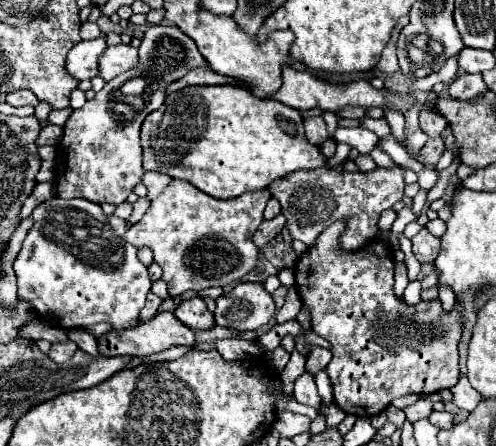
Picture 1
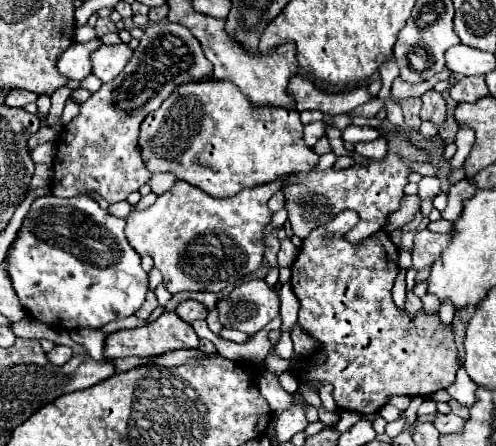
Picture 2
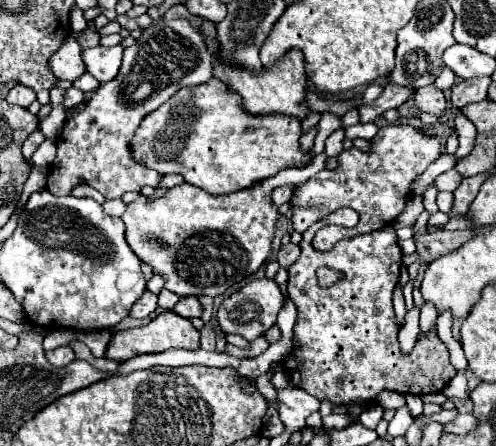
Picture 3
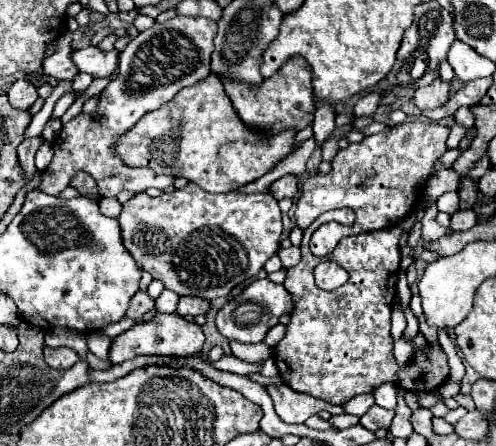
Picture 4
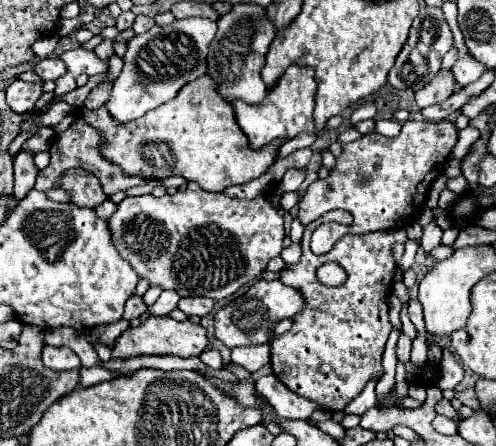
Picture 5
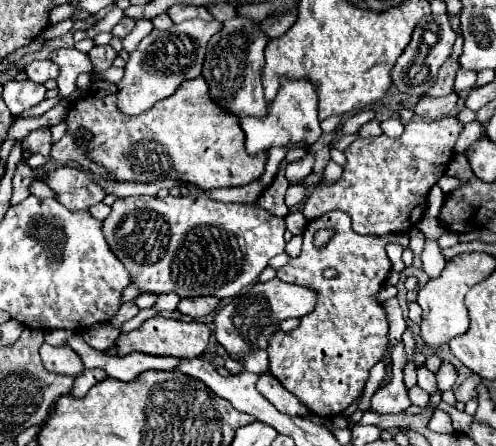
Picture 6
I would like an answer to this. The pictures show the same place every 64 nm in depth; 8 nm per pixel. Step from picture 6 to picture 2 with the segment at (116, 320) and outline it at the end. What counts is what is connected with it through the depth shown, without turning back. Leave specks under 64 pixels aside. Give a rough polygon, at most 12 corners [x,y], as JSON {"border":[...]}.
{"border":[[152,290],[146,294],[146,302],[136,310],[136,318],[148,320],[158,308],[156,294]]}

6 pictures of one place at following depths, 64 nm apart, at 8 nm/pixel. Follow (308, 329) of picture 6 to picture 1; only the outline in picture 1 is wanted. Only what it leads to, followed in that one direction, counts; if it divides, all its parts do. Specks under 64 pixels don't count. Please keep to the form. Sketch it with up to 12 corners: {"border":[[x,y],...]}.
{"border":[[336,220],[294,266],[352,416],[458,382],[460,308],[394,296]]}

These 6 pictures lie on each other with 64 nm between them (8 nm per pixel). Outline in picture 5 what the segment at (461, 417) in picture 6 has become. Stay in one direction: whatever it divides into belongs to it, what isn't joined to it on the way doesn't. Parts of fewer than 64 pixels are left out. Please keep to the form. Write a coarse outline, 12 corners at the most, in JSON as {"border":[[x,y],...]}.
{"border":[[444,398],[438,402],[436,412],[448,416],[460,426],[460,418],[458,410],[452,408]]}

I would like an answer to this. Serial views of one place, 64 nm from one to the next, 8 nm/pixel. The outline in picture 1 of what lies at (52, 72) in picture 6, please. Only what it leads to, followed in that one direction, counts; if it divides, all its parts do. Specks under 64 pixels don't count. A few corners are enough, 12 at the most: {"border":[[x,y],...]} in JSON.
{"border":[[106,40],[78,42],[66,56],[66,72],[76,80],[96,76],[96,56]]}

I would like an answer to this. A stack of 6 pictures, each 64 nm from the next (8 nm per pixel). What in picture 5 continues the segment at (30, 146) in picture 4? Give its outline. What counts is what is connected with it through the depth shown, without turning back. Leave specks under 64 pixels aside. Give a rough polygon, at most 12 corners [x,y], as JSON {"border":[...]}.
{"border":[[32,154],[14,158],[14,200],[22,200],[36,182]]}

